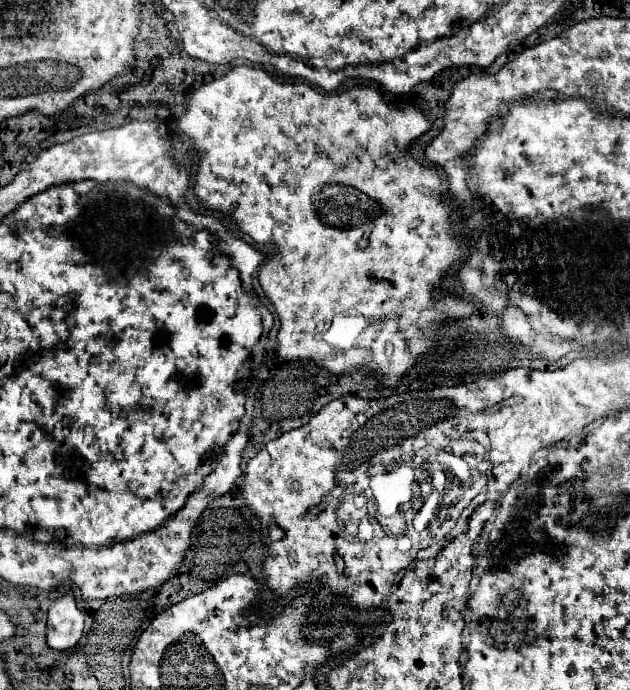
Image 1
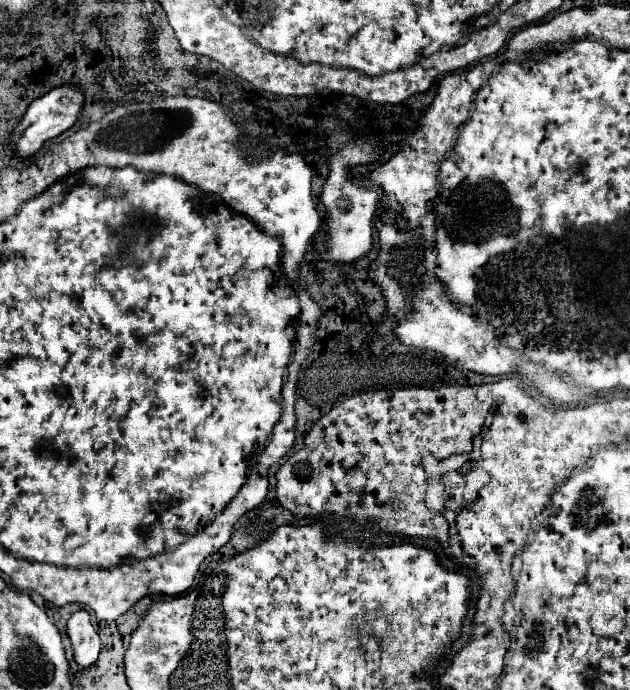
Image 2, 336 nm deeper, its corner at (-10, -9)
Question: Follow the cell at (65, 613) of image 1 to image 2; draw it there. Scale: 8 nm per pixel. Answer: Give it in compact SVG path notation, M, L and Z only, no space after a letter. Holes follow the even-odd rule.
M86 610L74 612L66 624L66 634L74 648L74 660L80 666L92 666L100 654L100 636Z

